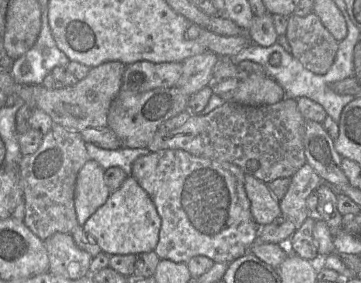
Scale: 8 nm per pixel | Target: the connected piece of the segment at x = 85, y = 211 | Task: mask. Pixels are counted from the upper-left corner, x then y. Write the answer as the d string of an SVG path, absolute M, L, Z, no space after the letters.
M95 160L87 161L77 175L74 205L79 226L86 223L109 198L111 191L105 183L105 170Z

